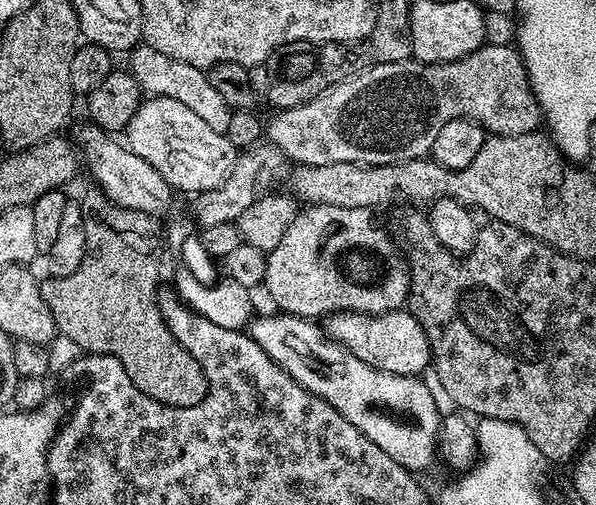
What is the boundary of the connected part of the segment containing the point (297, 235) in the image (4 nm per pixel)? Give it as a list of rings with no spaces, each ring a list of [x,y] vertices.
[[[336,205],[307,206],[295,217],[280,245],[266,256],[267,271],[264,290],[270,294],[279,312],[298,315],[302,319],[321,320],[339,311],[355,311],[361,315],[384,315],[401,311],[410,298],[410,265],[407,256],[394,244],[394,239],[374,220],[373,210],[344,209]]]

